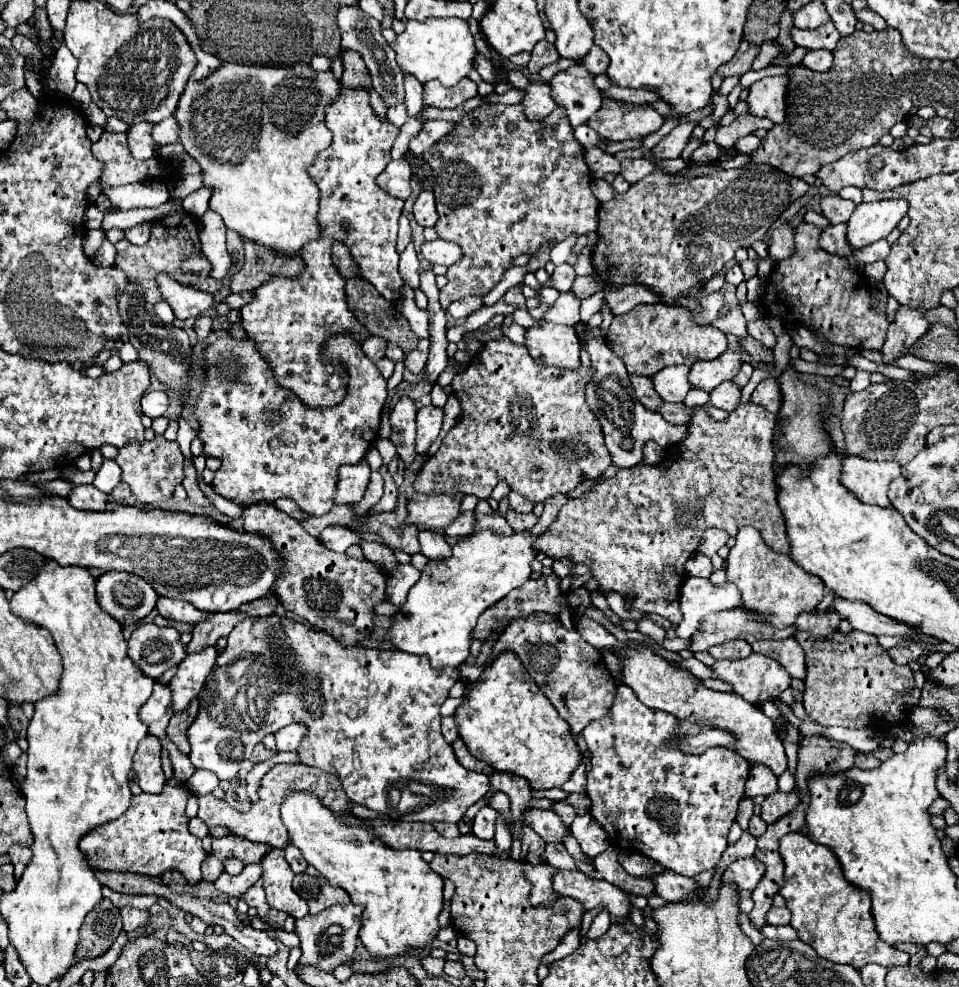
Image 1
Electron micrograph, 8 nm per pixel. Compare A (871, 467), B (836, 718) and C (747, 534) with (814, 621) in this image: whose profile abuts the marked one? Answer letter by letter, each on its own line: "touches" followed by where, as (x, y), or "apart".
A: apart
B: touches (815, 637)
C: touches (803, 612)

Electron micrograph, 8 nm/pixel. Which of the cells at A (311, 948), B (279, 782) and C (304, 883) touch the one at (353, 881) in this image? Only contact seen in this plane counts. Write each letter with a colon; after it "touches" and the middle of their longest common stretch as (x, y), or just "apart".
A: touches (358, 917)
B: touches (315, 796)
C: touches (331, 883)

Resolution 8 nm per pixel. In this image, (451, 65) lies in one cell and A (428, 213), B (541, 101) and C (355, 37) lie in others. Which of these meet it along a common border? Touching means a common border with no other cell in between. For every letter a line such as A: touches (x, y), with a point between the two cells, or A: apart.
A: apart
B: apart
C: touches (396, 59)

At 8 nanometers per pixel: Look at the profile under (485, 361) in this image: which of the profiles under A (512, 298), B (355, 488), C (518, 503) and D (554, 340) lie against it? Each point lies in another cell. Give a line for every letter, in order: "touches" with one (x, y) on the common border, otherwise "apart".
A: apart
B: apart
C: touches (524, 495)
D: touches (548, 364)

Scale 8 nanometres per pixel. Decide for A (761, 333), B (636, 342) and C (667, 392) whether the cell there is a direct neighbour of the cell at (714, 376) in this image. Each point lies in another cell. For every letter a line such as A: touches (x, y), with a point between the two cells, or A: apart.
A: apart
B: touches (709, 360)
C: touches (688, 378)

